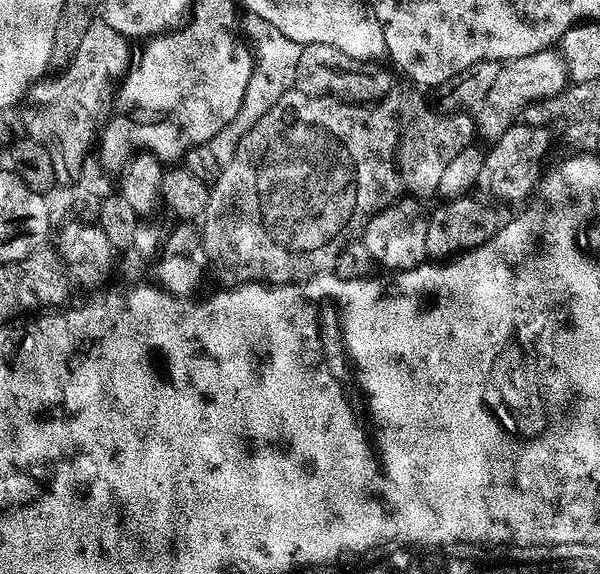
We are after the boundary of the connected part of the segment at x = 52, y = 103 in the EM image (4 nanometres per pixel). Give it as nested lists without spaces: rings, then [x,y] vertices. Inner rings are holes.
[[[95,20],[84,32],[84,40],[80,40],[80,48],[76,48],[65,70],[43,77],[26,93],[26,111],[22,114],[25,133],[48,148],[59,180],[65,179],[66,174],[67,179],[78,178],[82,165],[91,157],[114,108],[116,80],[125,78],[132,66],[130,46],[131,39],[116,32],[107,22]]]

